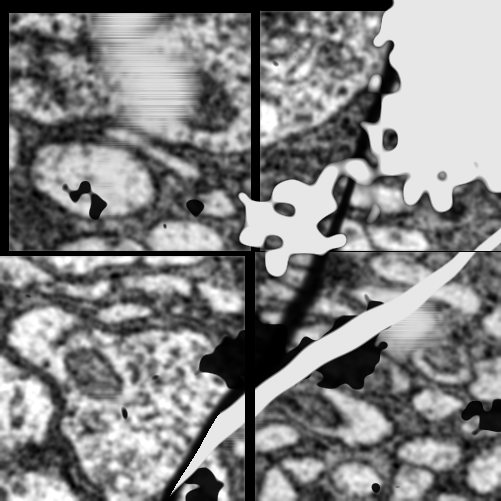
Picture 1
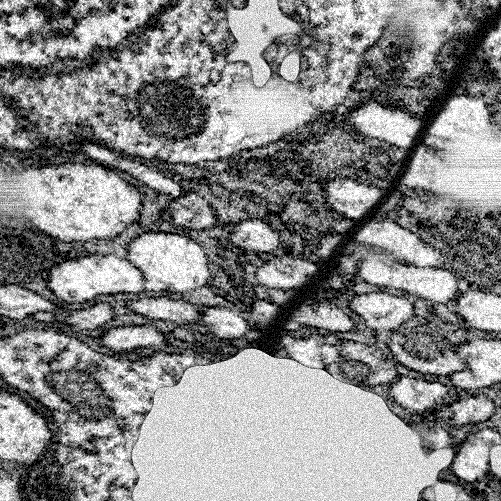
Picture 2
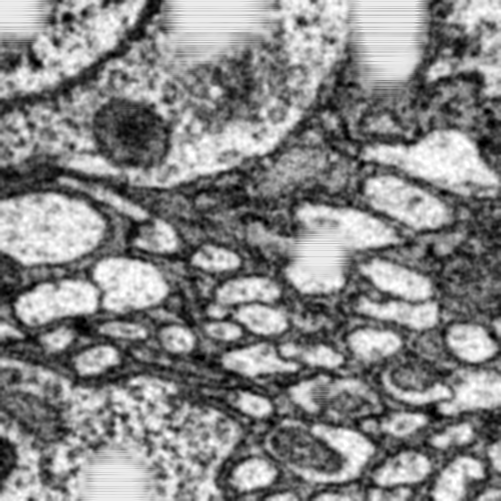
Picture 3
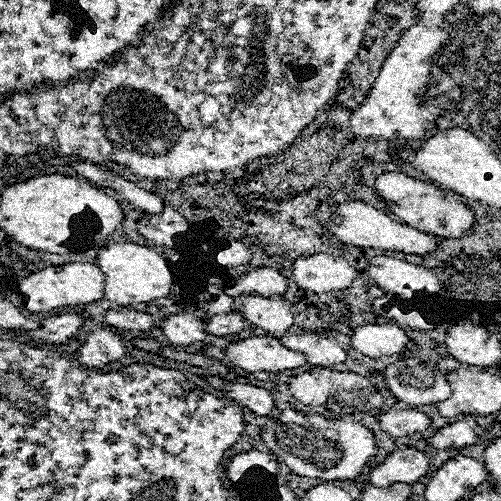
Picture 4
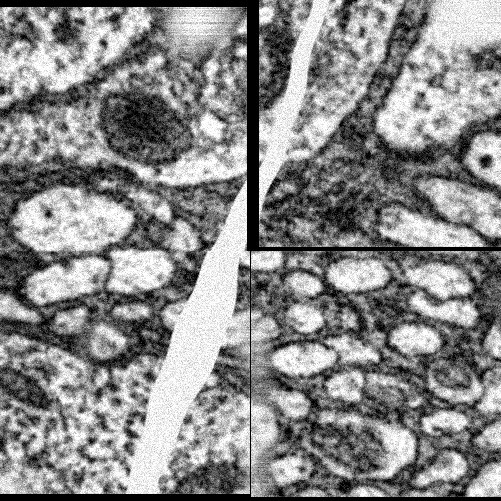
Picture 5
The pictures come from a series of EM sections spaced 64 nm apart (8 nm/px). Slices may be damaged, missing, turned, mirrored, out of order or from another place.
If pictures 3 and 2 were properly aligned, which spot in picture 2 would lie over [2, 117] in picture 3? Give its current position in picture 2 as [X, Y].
[45, 91]

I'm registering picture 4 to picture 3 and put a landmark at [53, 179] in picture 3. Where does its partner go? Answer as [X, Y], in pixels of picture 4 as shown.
[56, 162]

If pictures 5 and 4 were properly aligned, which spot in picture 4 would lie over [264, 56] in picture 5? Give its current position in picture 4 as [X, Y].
[252, 64]

